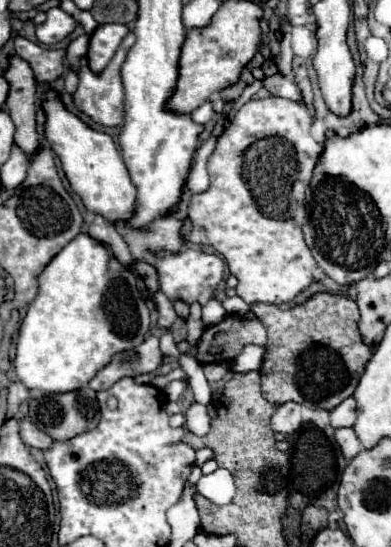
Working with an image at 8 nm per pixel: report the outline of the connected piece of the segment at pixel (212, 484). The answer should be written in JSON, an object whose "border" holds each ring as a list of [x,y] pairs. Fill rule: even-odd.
{"border":[[[218,468],[212,474],[204,474],[198,480],[196,488],[202,496],[206,496],[208,500],[212,500],[214,504],[220,504],[220,506],[232,502],[234,494],[236,494],[234,476],[226,468]]]}

